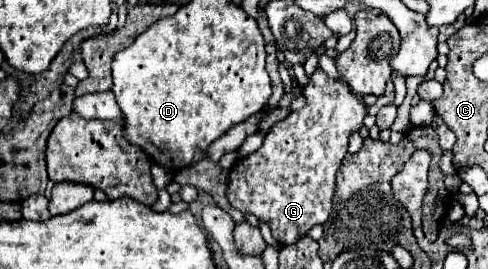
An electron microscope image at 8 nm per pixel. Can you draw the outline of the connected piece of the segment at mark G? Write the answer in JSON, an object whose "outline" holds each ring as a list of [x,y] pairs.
{"outline":[[[317,68],[311,76],[311,82],[305,86],[305,108],[289,114],[285,120],[277,122],[267,134],[263,146],[251,156],[239,158],[229,172],[227,196],[229,204],[245,214],[255,214],[261,222],[267,222],[273,238],[281,246],[291,246],[299,238],[307,236],[307,232],[315,224],[325,224],[333,210],[333,194],[335,194],[335,174],[339,164],[349,148],[349,134],[363,126],[365,106],[361,98],[357,98],[345,82],[331,80],[321,68]]]}

